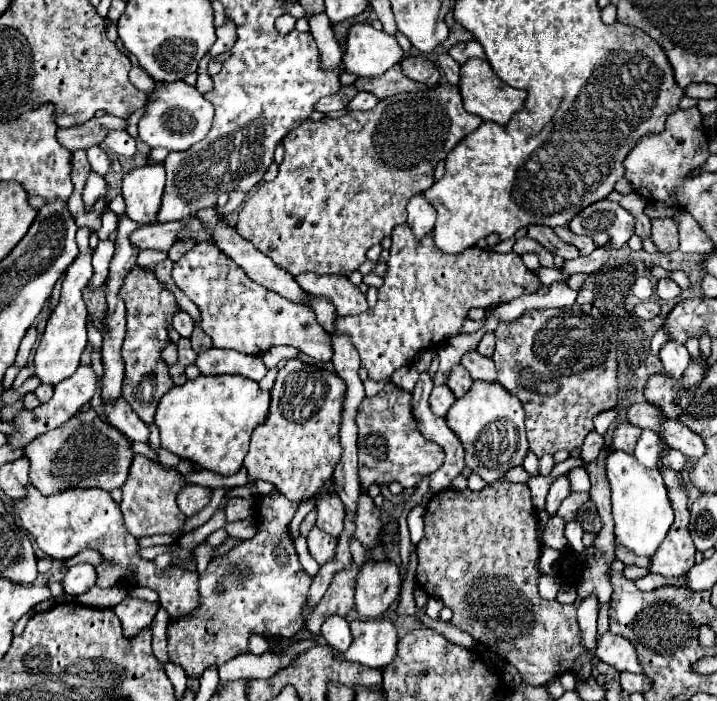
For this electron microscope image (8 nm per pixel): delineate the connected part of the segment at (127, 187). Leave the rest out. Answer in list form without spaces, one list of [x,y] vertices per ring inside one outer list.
[[[161,164],[141,166],[123,176],[121,196],[127,204],[127,216],[139,224],[155,224],[165,188],[165,168]]]

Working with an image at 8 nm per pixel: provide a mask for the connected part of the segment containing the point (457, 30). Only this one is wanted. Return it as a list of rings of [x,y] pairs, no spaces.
[[[449,12],[449,14],[445,16],[445,22],[447,22],[447,26],[449,26],[449,38],[441,44],[441,46],[443,46],[443,50],[449,50],[453,44],[457,44],[457,42],[469,42],[469,40],[473,38],[473,34],[471,34],[471,32],[467,32],[461,24],[457,24],[457,22],[455,22],[453,12]]]

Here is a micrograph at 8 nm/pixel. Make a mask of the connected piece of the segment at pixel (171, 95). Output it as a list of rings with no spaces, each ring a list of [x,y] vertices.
[[[181,82],[157,84],[149,94],[147,114],[139,120],[139,138],[151,148],[167,148],[167,150],[187,150],[199,140],[203,140],[213,122],[213,108],[195,86],[187,86]]]

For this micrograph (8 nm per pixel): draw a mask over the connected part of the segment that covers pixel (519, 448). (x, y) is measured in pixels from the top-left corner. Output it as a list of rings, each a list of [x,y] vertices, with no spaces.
[[[473,382],[471,390],[455,400],[445,420],[465,448],[465,466],[479,474],[487,484],[501,480],[505,472],[519,466],[529,450],[525,438],[525,412],[517,396],[511,396],[499,382]]]

